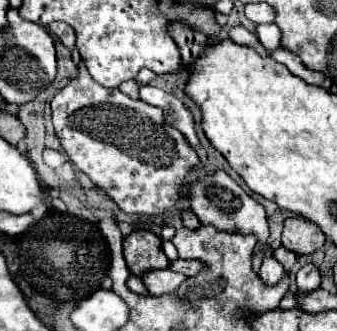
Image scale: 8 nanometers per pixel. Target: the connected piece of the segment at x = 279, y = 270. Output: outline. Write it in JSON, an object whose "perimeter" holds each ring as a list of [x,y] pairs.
{"perimeter":[[[265,257],[263,265],[259,269],[259,277],[267,283],[267,285],[275,285],[281,277],[283,277],[283,267],[277,263],[275,257]]]}

